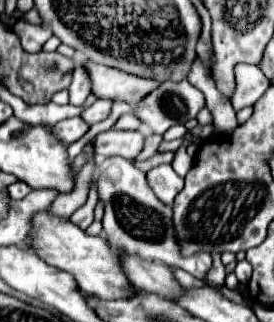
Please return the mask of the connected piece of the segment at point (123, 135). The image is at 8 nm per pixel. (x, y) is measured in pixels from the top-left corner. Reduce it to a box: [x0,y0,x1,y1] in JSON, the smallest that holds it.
[95,130,143,160]

